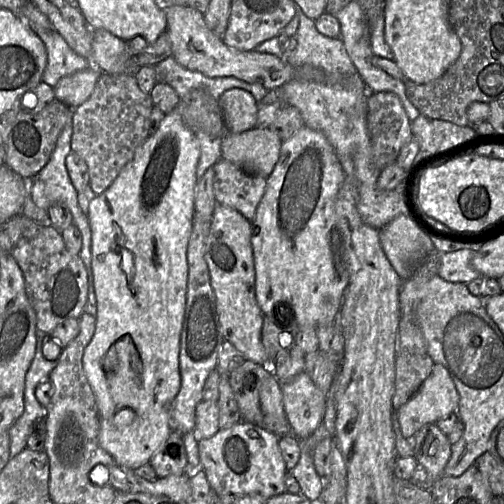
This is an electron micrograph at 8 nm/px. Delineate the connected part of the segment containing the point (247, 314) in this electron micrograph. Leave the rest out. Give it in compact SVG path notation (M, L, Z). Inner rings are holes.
M217 203L205 243L205 260L216 297L216 309L222 335L246 360L270 366L270 358L261 341L264 315L255 295L255 268L251 246L252 225L238 211Z

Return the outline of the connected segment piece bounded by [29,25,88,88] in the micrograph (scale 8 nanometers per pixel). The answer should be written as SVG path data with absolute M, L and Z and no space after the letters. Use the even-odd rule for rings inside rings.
M29 27L43 41L47 51L47 65L41 81L55 87L58 81L88 67L86 58L75 53L57 30Z

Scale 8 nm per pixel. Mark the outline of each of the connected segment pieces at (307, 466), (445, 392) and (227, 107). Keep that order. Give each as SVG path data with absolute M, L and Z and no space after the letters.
M323 422L316 431L304 440L300 440L300 459L297 465L289 471L300 484L300 493L310 501L319 499L324 486L324 479L317 473L313 460L313 452L317 444L330 434Z
M434 363L430 375L416 393L395 410L402 435L412 439L425 424L436 423L457 412L459 394L449 371Z
M235 88L227 90L218 104L227 133L240 134L255 128L258 104L249 92Z

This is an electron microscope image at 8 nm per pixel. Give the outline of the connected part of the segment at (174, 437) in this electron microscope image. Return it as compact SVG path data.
M172 431L168 439L154 453L150 464L158 478L186 473L188 458L183 435Z

